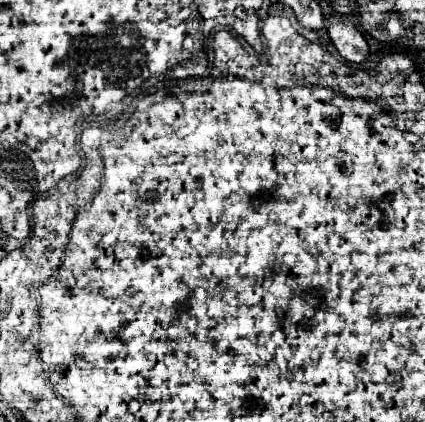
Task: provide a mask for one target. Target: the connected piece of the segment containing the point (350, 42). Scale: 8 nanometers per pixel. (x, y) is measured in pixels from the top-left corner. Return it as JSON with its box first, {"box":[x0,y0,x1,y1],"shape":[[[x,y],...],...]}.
{"box":[328,23,368,63],"shape":[[[332,23],[328,35],[346,61],[364,63],[368,59],[368,43],[352,23]]]}

